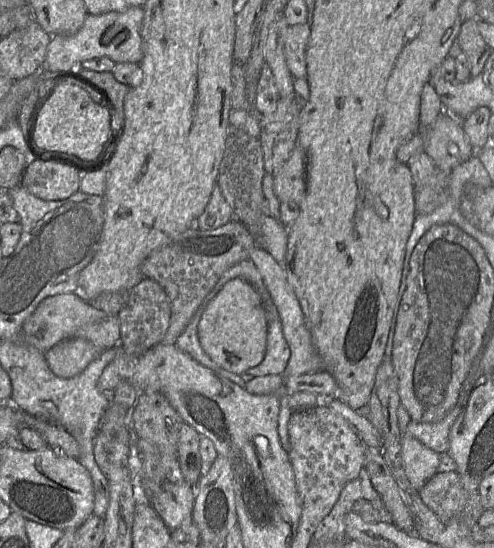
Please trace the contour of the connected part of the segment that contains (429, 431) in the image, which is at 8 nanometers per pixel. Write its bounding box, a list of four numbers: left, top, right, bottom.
[407,355,478,452]

